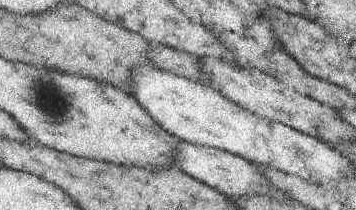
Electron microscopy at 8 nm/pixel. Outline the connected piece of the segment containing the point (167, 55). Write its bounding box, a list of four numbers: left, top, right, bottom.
[150,42,208,85]

